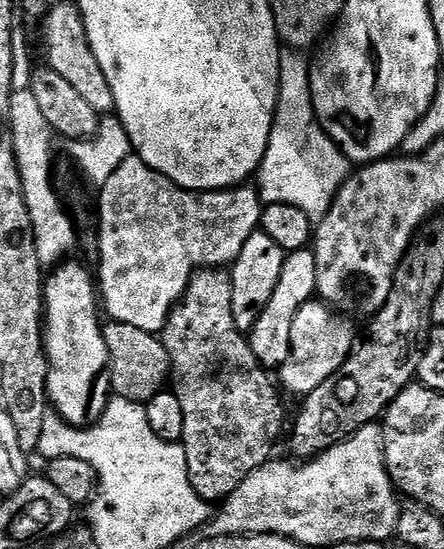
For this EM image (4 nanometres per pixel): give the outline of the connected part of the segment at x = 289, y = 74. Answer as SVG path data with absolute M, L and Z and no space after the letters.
M299 50L280 51L279 97L269 146L259 164L257 187L264 205L297 206L312 222L318 222L329 214L339 187L347 181L349 161L319 125L311 93L311 64L303 56Z

